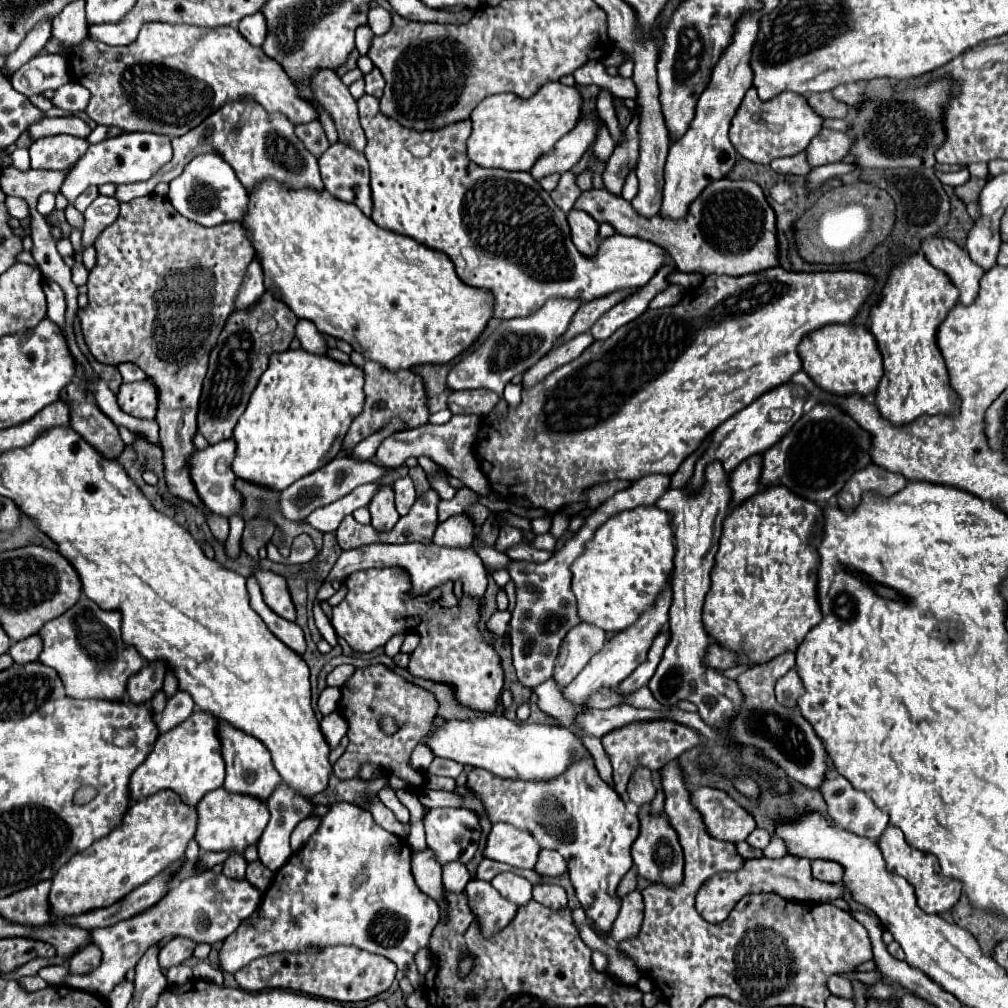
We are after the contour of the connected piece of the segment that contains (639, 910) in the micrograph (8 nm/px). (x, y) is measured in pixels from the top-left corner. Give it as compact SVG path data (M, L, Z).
M638 891L628 893L622 899L622 907L620 913L612 925L612 933L610 939L612 941L622 941L622 939L630 939L640 931L642 925L642 915L644 915L644 903L642 903L642 895Z

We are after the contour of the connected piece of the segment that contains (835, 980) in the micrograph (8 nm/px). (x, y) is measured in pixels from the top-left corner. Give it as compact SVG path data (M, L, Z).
M834 975L828 979L828 991L832 995L838 995L838 997L844 997L844 999L850 999L852 997L852 983L846 979L846 977L840 977L840 975Z

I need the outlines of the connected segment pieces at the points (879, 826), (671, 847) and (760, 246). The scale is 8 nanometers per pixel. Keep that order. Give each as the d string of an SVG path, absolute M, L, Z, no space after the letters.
M830 767L820 793L826 799L828 813L838 827L864 835L872 841L878 841L888 827L888 815L882 813L868 795L856 791L848 779L834 771L834 767Z
M638 811L638 819L640 819L640 833L632 845L632 859L638 875L642 875L648 881L662 881L668 887L674 887L676 883L682 881L682 869L684 869L684 855L676 831L672 829L664 813L654 815L650 811Z
M712 181L698 199L692 201L684 219L662 219L654 215L650 219L638 215L626 199L612 195L606 189L584 191L574 209L586 211L598 223L610 223L616 233L654 241L670 254L674 267L682 273L702 275L748 275L778 265L778 241L774 227L774 211L766 203L766 197L754 181Z

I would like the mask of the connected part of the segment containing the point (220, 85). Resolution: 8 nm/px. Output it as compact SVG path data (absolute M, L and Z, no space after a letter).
M144 23L138 39L126 47L110 47L94 37L82 39L78 45L66 47L58 39L50 37L46 53L62 55L72 71L72 79L82 83L90 91L90 103L86 115L98 125L120 127L126 133L132 131L152 131L166 135L170 139L188 133L198 127L212 111L220 109L226 101L248 97L258 101L266 111L284 113L294 125L318 119L314 107L298 97L294 83L282 71L282 67L272 61L260 47L252 47L234 27L194 27L194 25L168 25L168 23Z

